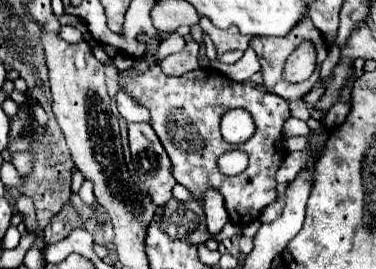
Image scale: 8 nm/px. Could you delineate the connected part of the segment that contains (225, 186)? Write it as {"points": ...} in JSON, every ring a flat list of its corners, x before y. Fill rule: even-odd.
{"points":[[145,33,139,35,139,41,147,45,147,53,143,53,141,59,149,63,149,69,145,73,133,73,125,81,121,81,121,91,149,109,149,123,171,157,173,177,177,179,177,183,197,195,199,201,209,187,219,189,225,197,231,223,237,227,249,225,259,217,263,207,267,207,277,197,275,173,287,153,283,147,283,123,291,115,289,103,279,95,265,93,245,83,237,83,213,69,195,69,179,77,165,75,159,63,155,63,159,41,147,37],[229,109,245,109,255,119,255,135,241,145,227,143,219,131,221,117],[229,149,241,149,249,155,249,167,241,175,229,177,217,169,217,157]]}

